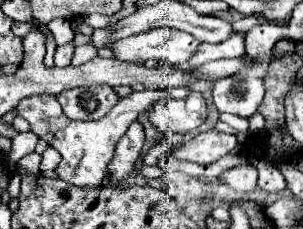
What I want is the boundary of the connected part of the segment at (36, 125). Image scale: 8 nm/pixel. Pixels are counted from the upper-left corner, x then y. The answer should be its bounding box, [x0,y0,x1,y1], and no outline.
[17,90,169,186]

